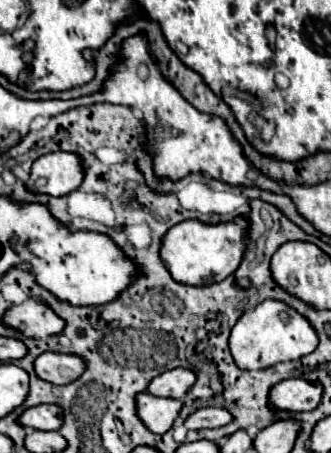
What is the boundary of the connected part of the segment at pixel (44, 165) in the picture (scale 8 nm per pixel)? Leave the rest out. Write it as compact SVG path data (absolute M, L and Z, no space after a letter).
M58 150L40 156L34 162L26 186L36 192L46 192L50 196L66 196L82 184L84 172L86 166L80 154Z

